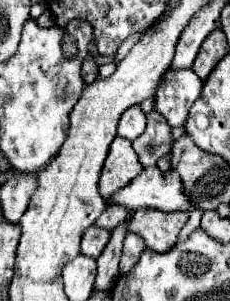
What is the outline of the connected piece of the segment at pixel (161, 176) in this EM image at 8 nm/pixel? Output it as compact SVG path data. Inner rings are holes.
M147 167L127 187L119 189L113 203L125 205L129 211L141 207L159 211L193 211L195 205L185 197L181 189L181 177L177 171L161 171L159 167Z

